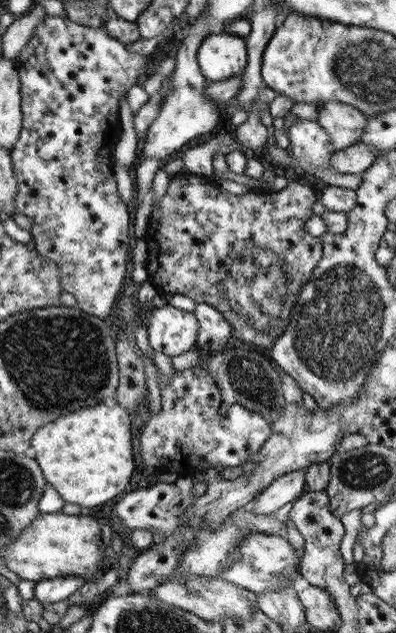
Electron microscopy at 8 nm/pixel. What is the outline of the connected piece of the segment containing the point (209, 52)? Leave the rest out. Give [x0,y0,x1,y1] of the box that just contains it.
[196,33,246,82]

